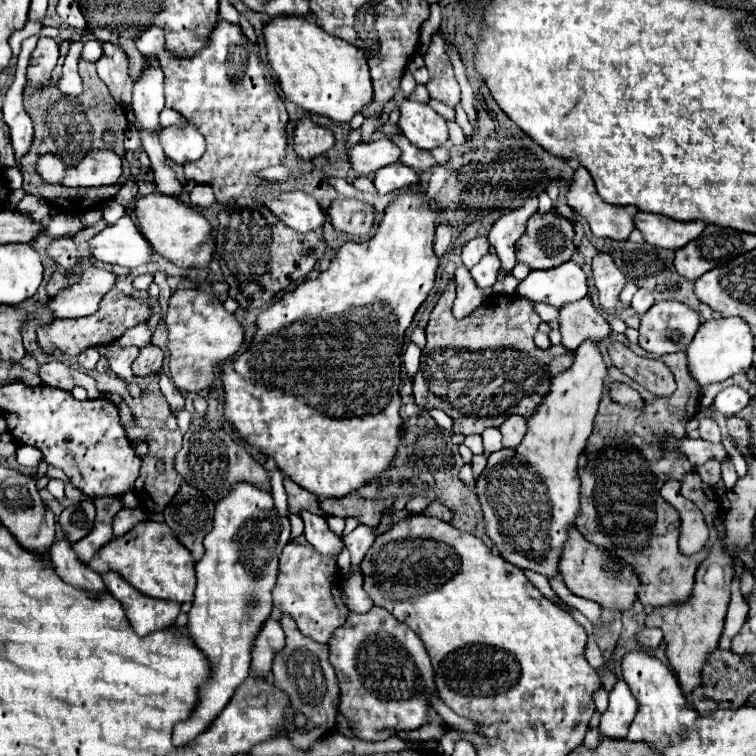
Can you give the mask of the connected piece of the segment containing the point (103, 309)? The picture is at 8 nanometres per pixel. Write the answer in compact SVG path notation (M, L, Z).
M112 289L112 293L108 293L108 297L104 297L100 309L94 315L76 317L76 319L54 319L52 323L38 327L36 333L38 333L40 345L46 353L52 353L54 349L60 349L68 355L78 355L92 345L96 347L96 345L108 345L108 343L116 341L128 329L132 329L140 323L148 323L150 317L152 317L152 309L148 307L148 303L140 301L138 297L126 295L120 289Z

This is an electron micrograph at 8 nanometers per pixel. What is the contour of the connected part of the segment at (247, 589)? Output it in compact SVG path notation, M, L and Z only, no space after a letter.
M236 485L232 495L216 505L214 527L204 539L206 553L196 565L196 593L188 613L188 635L210 661L210 679L198 687L198 701L186 721L174 725L174 747L188 745L204 733L238 685L248 677L252 649L260 627L272 613L272 589L278 577L278 559L290 541L290 521L280 517L272 495L252 485Z

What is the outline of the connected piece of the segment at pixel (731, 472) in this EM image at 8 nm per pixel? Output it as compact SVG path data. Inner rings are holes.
M728 456L721 463L721 471L722 471L722 481L725 484L725 489L730 490L735 485L738 480L737 473L735 471L732 458Z

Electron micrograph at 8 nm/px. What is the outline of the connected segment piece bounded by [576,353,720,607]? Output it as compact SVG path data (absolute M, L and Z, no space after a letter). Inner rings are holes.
M684 353L664 355L660 357L660 361L664 361L670 367L678 383L678 389L672 397L656 397L648 393L636 381L624 377L624 373L620 373L616 367L608 363L606 385L614 381L628 383L644 397L646 407L644 409L620 407L612 403L608 399L608 391L604 391L594 431L588 437L584 449L588 463L578 469L582 493L580 493L580 513L576 517L576 529L588 541L606 551L612 549L620 559L624 559L636 569L642 587L638 589L638 599L642 601L642 605L652 607L680 603L690 597L696 567L708 555L710 545L718 537L712 519L716 517L716 513L720 513L714 489L700 479L696 467L692 467L690 461L678 449L666 447L668 437L686 439L686 423L696 413L694 405L700 405L700 387L692 381L692 375L688 375ZM646 423L650 425L650 429L644 429ZM670 479L678 479L684 485L684 497L694 501L694 505L702 509L704 521L710 527L710 541L700 553L684 555L678 549L680 521L676 517L680 515L660 495L662 485ZM592 501L596 501L596 505L592 505ZM656 501L660 501L660 505L656 505Z

